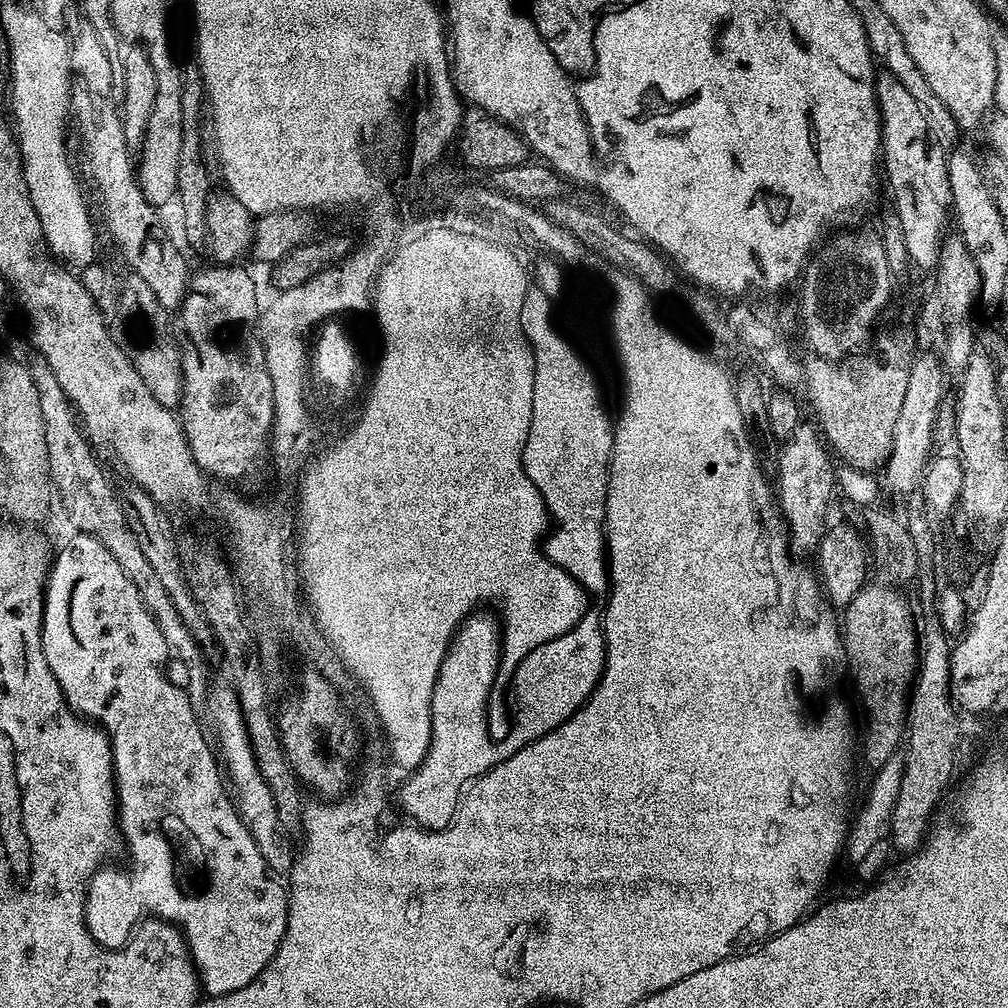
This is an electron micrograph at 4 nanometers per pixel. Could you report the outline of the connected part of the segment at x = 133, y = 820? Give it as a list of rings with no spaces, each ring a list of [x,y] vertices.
[[[73,533],[60,552],[58,550],[55,553],[52,566],[49,569],[48,583],[45,584],[44,614],[40,637],[43,644],[43,660],[50,666],[51,673],[54,674],[55,680],[63,690],[67,703],[77,715],[96,723],[109,736],[112,748],[113,780],[118,793],[118,827],[122,833],[123,843],[126,845],[126,852],[128,848],[129,854],[132,855],[132,869],[128,872],[128,888],[108,888],[107,867],[97,868],[96,873],[92,875],[92,880],[88,883],[88,897],[84,900],[83,914],[88,932],[96,944],[109,950],[120,950],[127,945],[128,937],[132,935],[136,925],[151,914],[153,917],[177,925],[183,932],[184,941],[188,943],[188,954],[192,957],[192,963],[200,977],[201,989],[209,997],[242,990],[250,981],[260,975],[260,971],[270,962],[270,958],[274,958],[288,925],[288,897],[285,889],[281,885],[279,888],[278,885],[272,884],[271,878],[260,869],[260,856],[268,863],[270,871],[286,874],[292,869],[294,840],[291,835],[285,833],[282,822],[278,822],[278,810],[274,806],[270,786],[266,786],[262,774],[258,774],[258,766],[254,762],[254,754],[252,753],[252,743],[244,725],[242,710],[235,691],[229,690],[227,687],[225,687],[226,689],[213,687],[208,697],[207,711],[212,712],[212,726],[216,730],[220,754],[224,758],[225,766],[228,767],[228,776],[232,779],[232,788],[236,791],[236,800],[240,803],[240,816],[236,813],[236,808],[232,805],[227,790],[224,789],[220,768],[216,765],[215,758],[212,757],[212,750],[200,728],[196,718],[197,711],[189,702],[187,691],[181,685],[178,687],[172,684],[161,672],[165,662],[168,662],[170,658],[161,630],[158,629],[153,616],[145,610],[138,590],[134,587],[134,582],[122,570],[122,566],[114,561],[110,550],[107,550],[106,546],[103,546],[102,542],[92,535]]]

